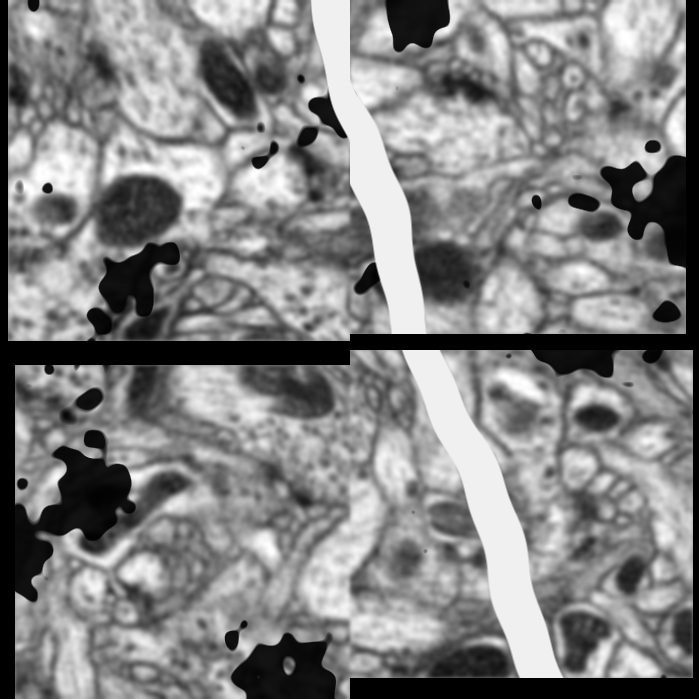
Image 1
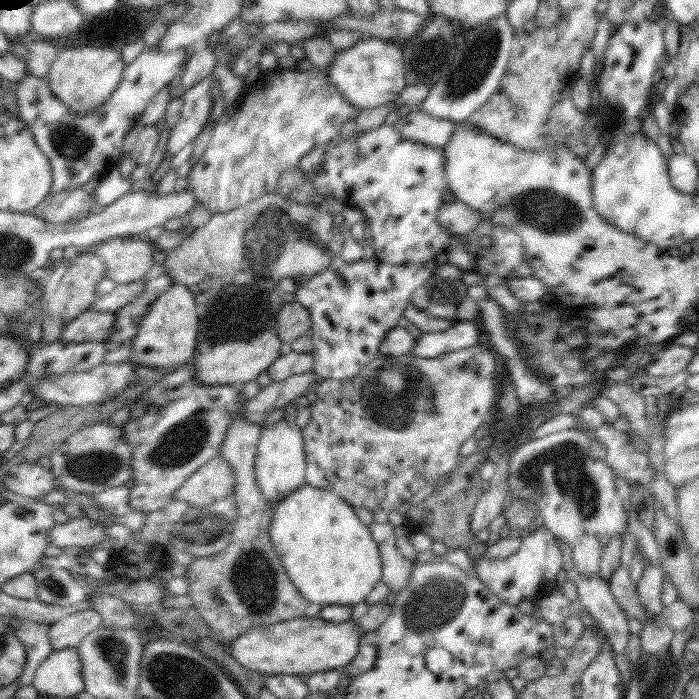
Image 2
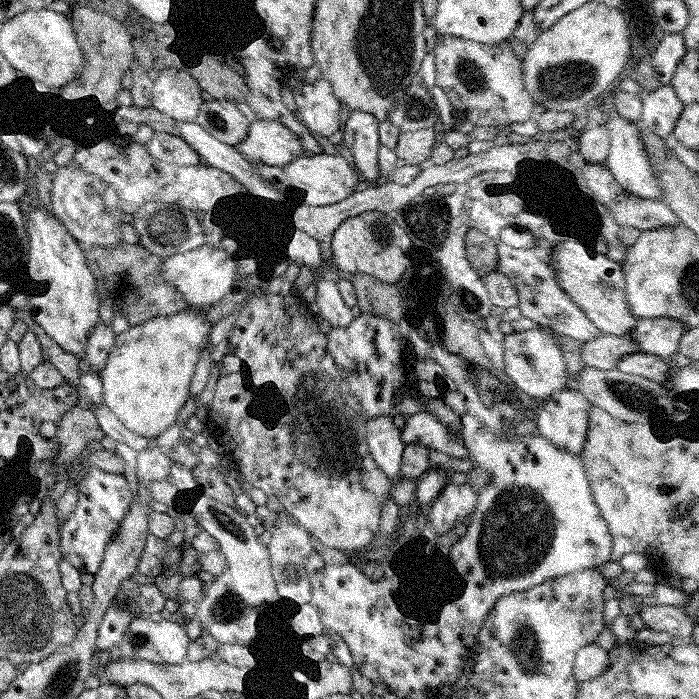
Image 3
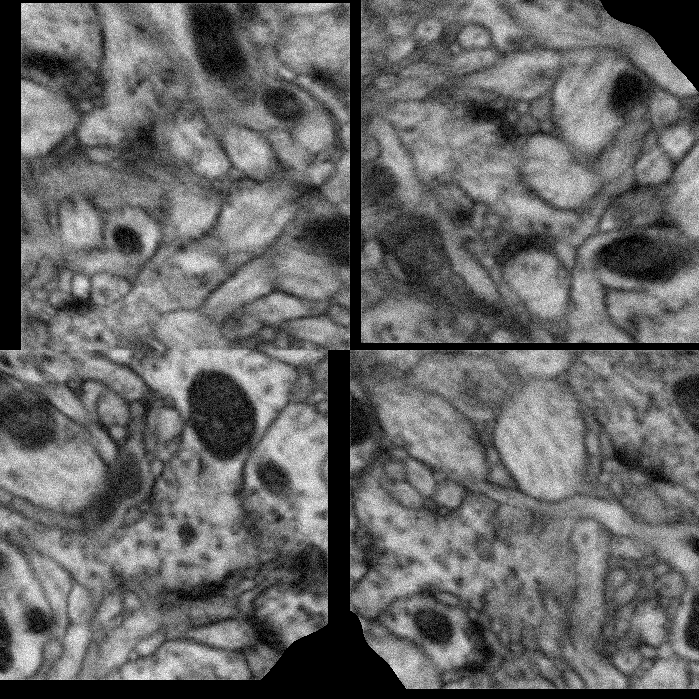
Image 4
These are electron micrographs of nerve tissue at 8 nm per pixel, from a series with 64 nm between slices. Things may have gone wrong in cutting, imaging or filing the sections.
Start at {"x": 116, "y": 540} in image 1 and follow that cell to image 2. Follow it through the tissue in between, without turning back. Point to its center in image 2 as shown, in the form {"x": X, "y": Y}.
{"x": 557, "y": 469}

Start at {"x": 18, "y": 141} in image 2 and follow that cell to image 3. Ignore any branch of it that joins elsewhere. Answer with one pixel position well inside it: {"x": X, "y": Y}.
{"x": 492, "y": 15}

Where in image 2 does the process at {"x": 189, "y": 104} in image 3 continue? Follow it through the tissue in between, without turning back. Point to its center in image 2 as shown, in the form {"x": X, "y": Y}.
{"x": 29, "y": 480}

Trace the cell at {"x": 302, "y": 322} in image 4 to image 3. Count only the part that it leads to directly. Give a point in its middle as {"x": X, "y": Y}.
{"x": 327, "y": 297}

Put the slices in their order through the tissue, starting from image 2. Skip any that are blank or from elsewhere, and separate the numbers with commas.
2, 1, 4, 3

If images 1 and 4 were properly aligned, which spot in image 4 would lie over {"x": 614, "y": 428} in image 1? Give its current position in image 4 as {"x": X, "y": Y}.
{"x": 110, "y": 238}

